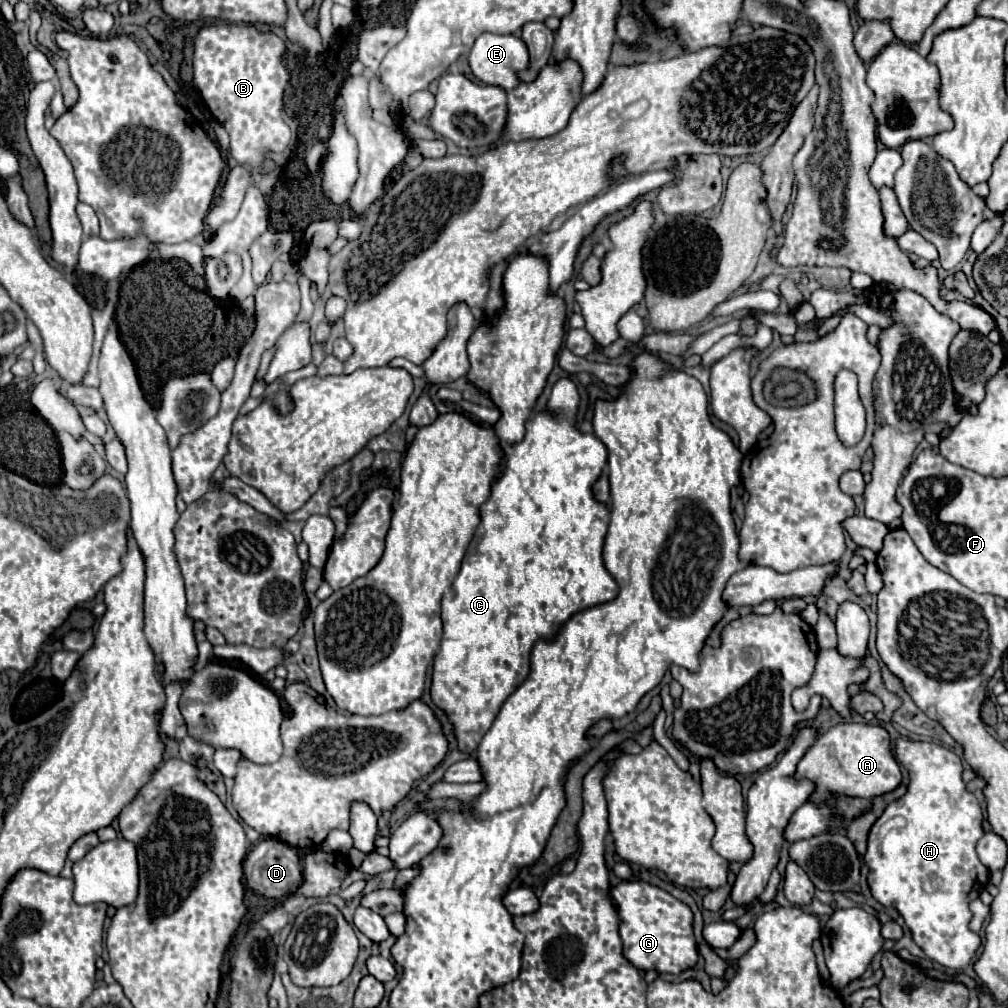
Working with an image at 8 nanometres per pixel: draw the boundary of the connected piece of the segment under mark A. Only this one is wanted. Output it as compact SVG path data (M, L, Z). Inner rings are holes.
M843 722L831 726L817 742L805 752L793 774L797 780L811 780L815 790L809 802L817 806L833 806L839 796L847 798L875 798L895 790L901 782L901 770L891 754L891 740L885 728L875 724Z

